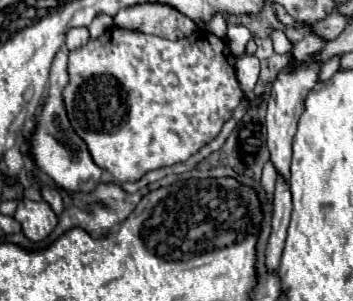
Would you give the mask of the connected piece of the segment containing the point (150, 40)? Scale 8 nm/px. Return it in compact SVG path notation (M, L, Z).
M112 27L100 37L90 39L86 47L70 51L70 81L62 91L64 107L74 131L88 145L94 163L110 171L114 181L134 183L154 169L188 159L220 133L232 109L244 97L232 63L226 43L208 31L196 31L190 37L170 41L158 35Z

